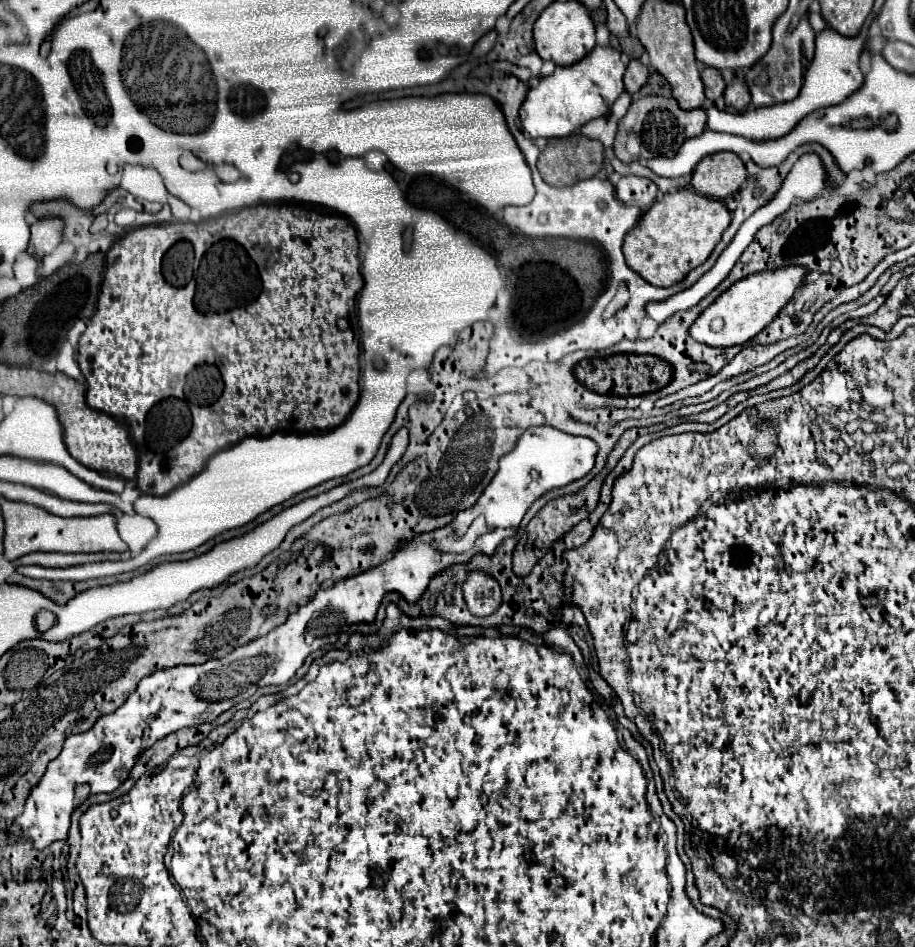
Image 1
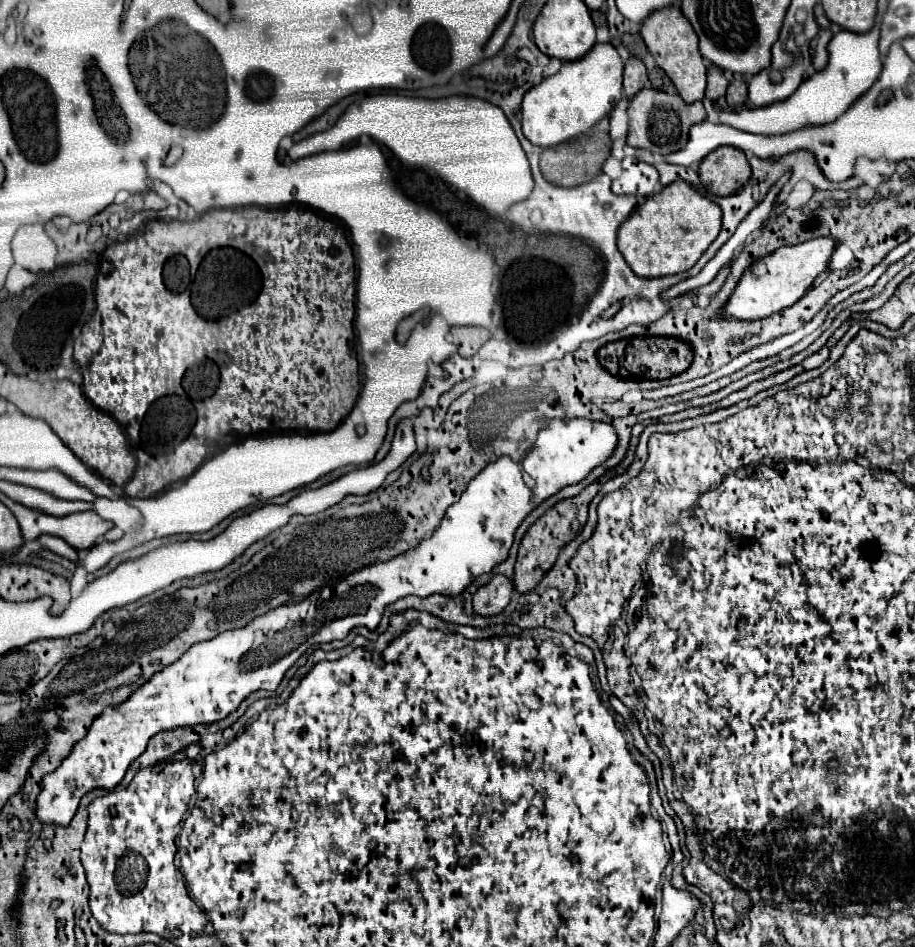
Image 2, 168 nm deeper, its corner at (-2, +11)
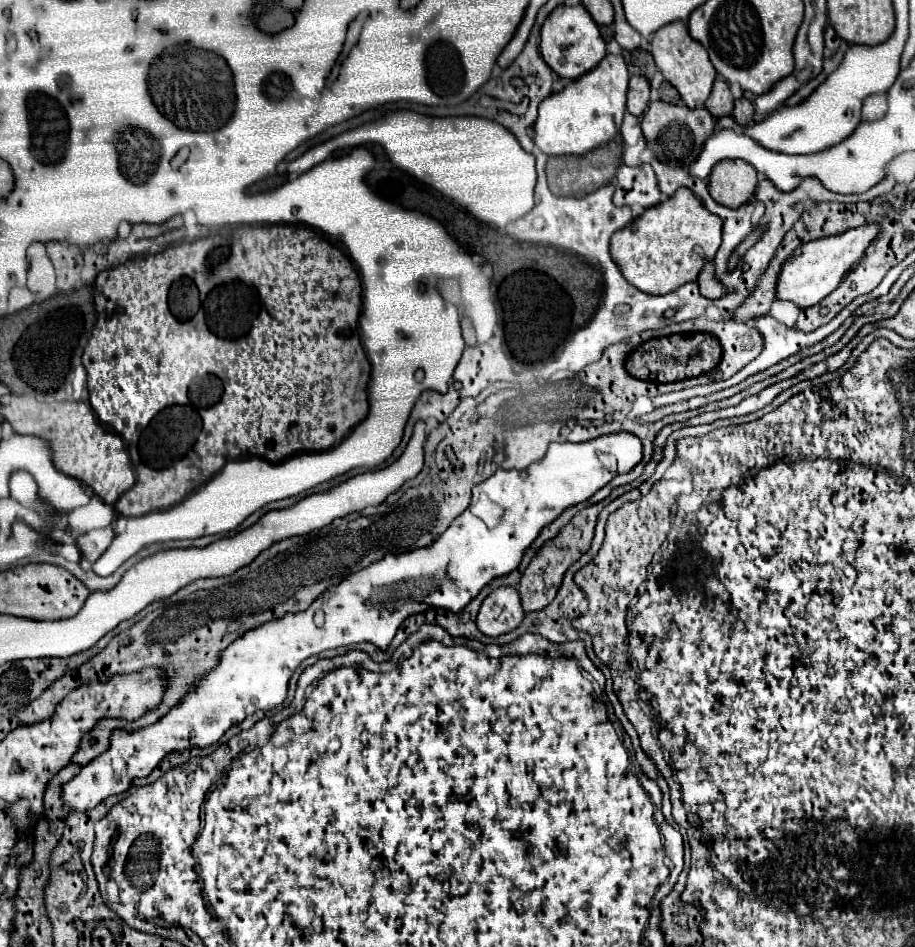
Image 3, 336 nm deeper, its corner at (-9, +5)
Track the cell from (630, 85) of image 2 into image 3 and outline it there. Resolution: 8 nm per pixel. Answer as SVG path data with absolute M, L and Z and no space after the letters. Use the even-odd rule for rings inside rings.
M634 75L628 87L628 111L632 115L642 115L650 101L650 83L644 75Z

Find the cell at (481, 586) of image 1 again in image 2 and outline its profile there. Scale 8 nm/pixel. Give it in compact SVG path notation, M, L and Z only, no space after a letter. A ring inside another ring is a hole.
M495 575L485 587L479 587L473 595L473 611L483 617L499 615L511 599L513 581L505 575Z

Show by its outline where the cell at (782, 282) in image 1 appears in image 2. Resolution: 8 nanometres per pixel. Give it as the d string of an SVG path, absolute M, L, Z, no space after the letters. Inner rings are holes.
M819 237L819 239L799 243L799 245L779 247L775 253L755 261L749 267L749 271L741 277L729 303L725 305L723 309L725 315L731 319L739 319L739 321L753 321L753 319L769 317L785 307L791 307L807 293L815 277L829 267L829 261L831 261L831 255L837 243L839 243L837 239Z

